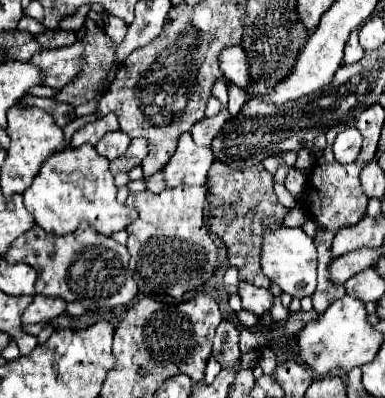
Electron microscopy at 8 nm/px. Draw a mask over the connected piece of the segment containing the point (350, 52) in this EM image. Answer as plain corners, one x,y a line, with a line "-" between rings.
353,29
351,35
349,35
349,39
347,39
347,45
345,45
345,59
343,59
343,63
357,63
357,61
361,61
363,53
365,53
363,47
359,45
357,33
359,33
359,29

